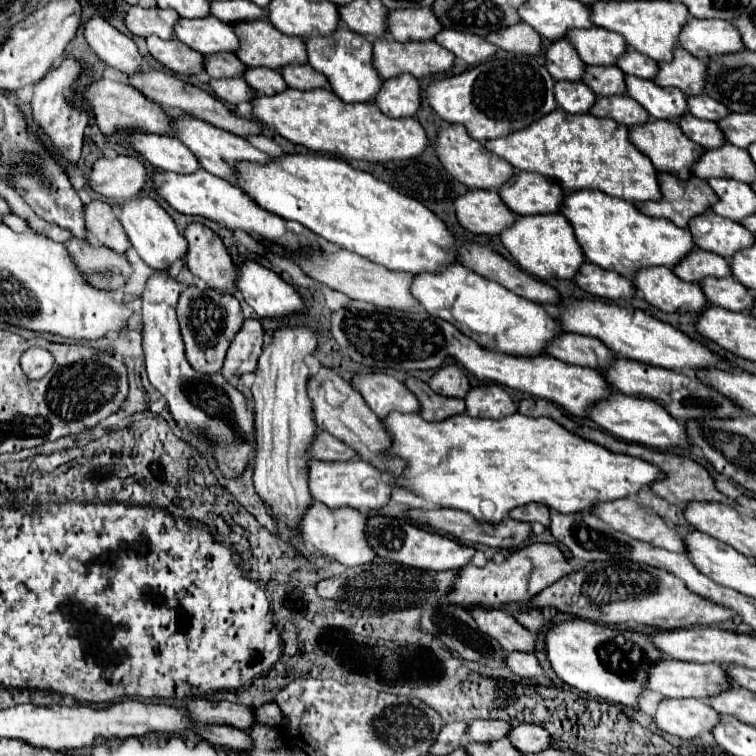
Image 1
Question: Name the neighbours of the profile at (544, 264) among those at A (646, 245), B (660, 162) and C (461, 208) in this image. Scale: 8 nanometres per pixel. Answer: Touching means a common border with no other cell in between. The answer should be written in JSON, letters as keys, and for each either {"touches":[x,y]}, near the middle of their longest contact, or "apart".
{"A":{"touches":[573,234]},"B":"apart","C":{"touches":[508,226]}}

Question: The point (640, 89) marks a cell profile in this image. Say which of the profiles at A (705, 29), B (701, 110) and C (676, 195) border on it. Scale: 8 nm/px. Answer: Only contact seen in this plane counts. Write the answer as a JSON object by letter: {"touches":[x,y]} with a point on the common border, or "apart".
{"A":"apart","B":{"touches":[686,104]},"C":"apart"}

